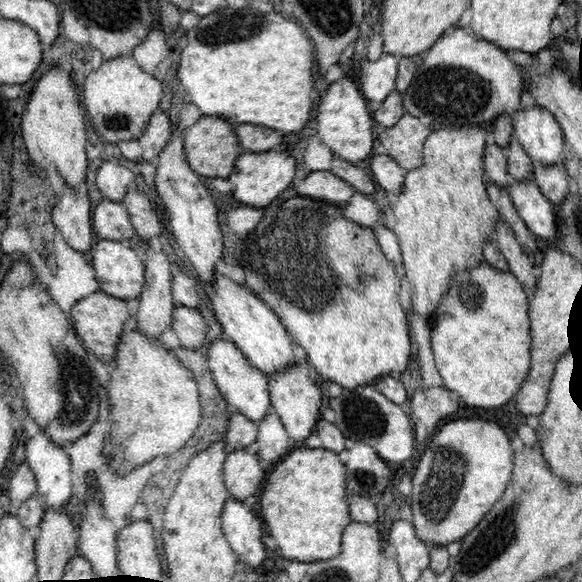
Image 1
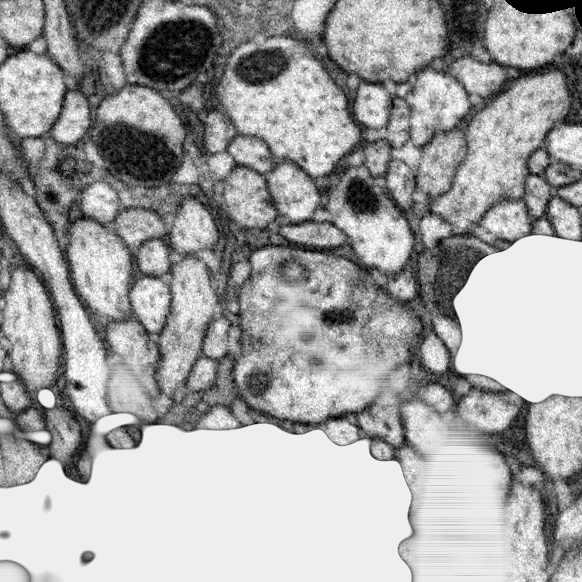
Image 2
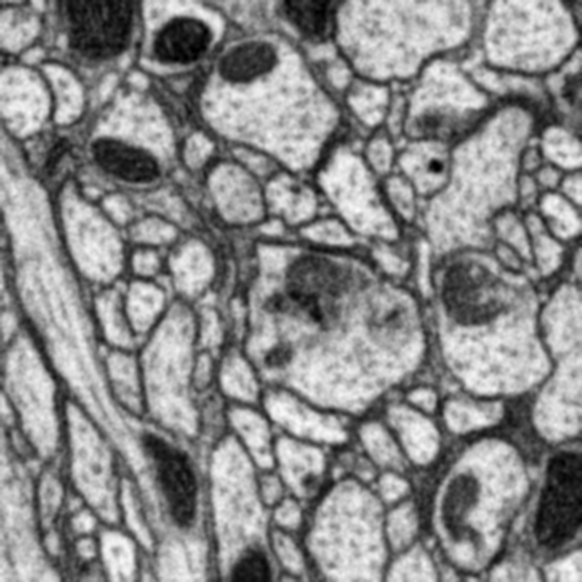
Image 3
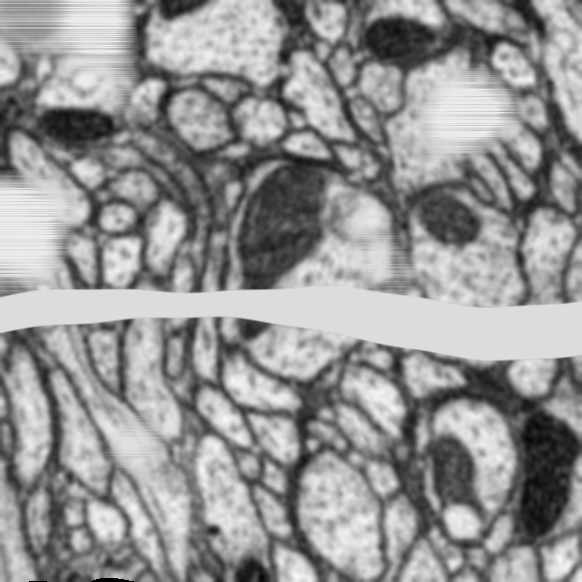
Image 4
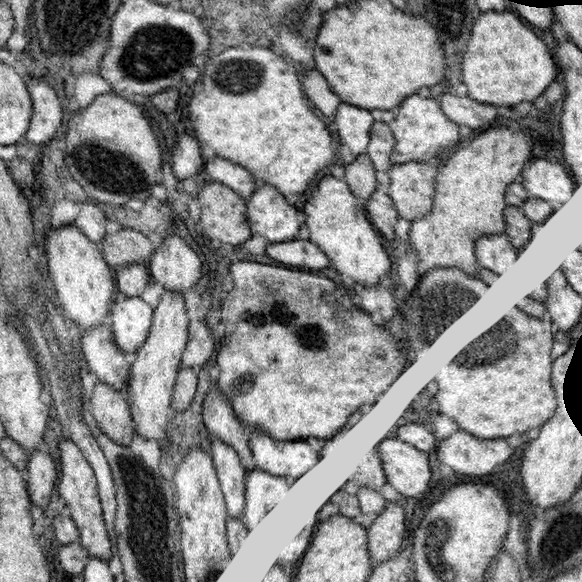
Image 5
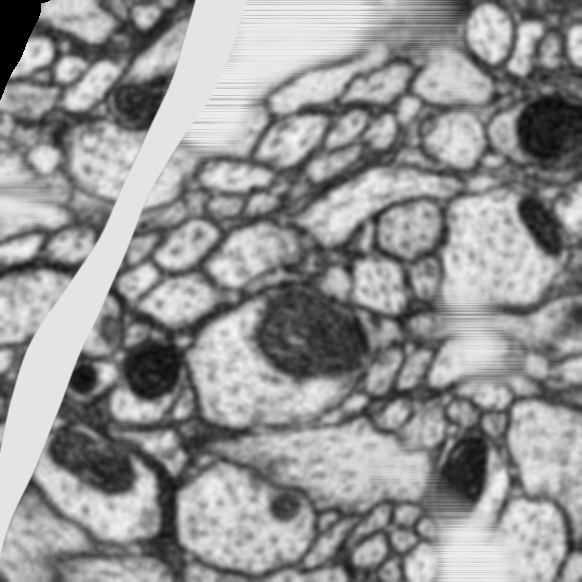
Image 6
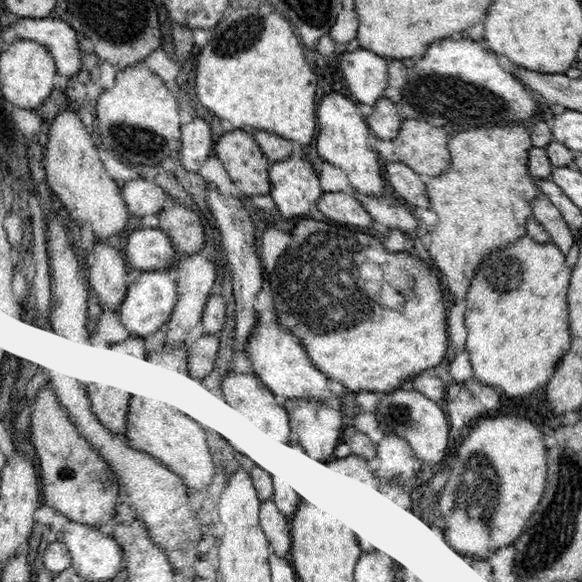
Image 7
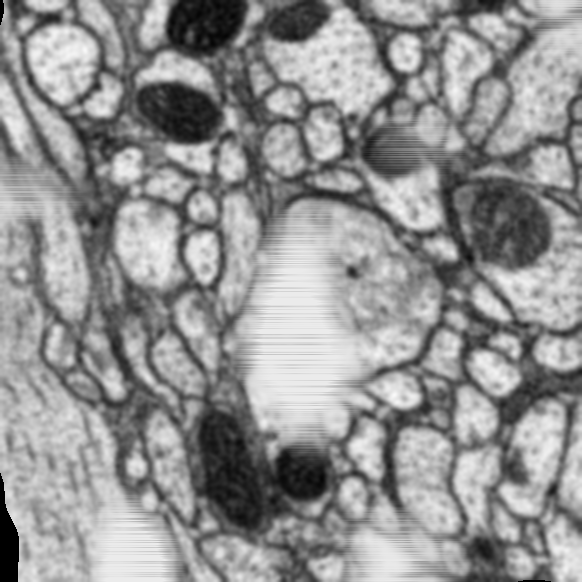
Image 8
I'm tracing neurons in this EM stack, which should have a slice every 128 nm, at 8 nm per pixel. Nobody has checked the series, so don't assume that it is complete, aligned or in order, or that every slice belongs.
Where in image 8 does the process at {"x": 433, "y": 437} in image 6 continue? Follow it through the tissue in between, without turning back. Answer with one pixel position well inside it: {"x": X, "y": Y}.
{"x": 493, "y": 95}

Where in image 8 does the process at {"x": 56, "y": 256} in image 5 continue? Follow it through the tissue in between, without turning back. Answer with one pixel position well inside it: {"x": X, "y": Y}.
{"x": 147, "y": 233}

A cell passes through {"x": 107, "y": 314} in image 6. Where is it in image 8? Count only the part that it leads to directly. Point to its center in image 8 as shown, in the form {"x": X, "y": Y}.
{"x": 422, "y": 455}

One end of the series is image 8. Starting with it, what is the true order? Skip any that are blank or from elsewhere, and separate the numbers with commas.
8, 2, 5, 3, 4, 7, 1, 6

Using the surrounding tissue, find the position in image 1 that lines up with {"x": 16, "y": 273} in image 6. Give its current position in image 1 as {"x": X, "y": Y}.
{"x": 264, "y": 511}

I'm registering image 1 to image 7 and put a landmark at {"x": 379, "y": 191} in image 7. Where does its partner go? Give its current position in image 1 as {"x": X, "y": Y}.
{"x": 363, "y": 172}

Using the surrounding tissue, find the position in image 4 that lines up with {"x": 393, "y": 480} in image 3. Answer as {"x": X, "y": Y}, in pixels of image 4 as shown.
{"x": 373, "y": 449}

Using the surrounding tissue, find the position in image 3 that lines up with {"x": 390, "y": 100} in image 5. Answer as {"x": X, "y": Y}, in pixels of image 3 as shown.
{"x": 407, "y": 71}

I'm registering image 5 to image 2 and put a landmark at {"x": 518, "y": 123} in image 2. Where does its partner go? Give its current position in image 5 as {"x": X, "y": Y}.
{"x": 497, "y": 157}

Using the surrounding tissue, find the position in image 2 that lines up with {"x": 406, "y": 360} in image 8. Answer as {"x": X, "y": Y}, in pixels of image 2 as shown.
{"x": 350, "y": 406}

